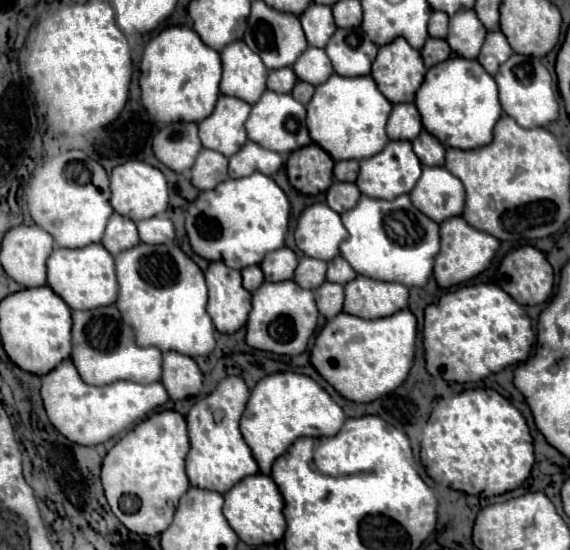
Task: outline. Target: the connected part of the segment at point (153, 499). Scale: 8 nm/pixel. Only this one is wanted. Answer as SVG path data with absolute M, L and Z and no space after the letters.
M159 411L131 429L103 459L101 481L115 517L133 533L163 533L177 509L181 495L189 489L185 455L189 451L187 423L177 411Z

